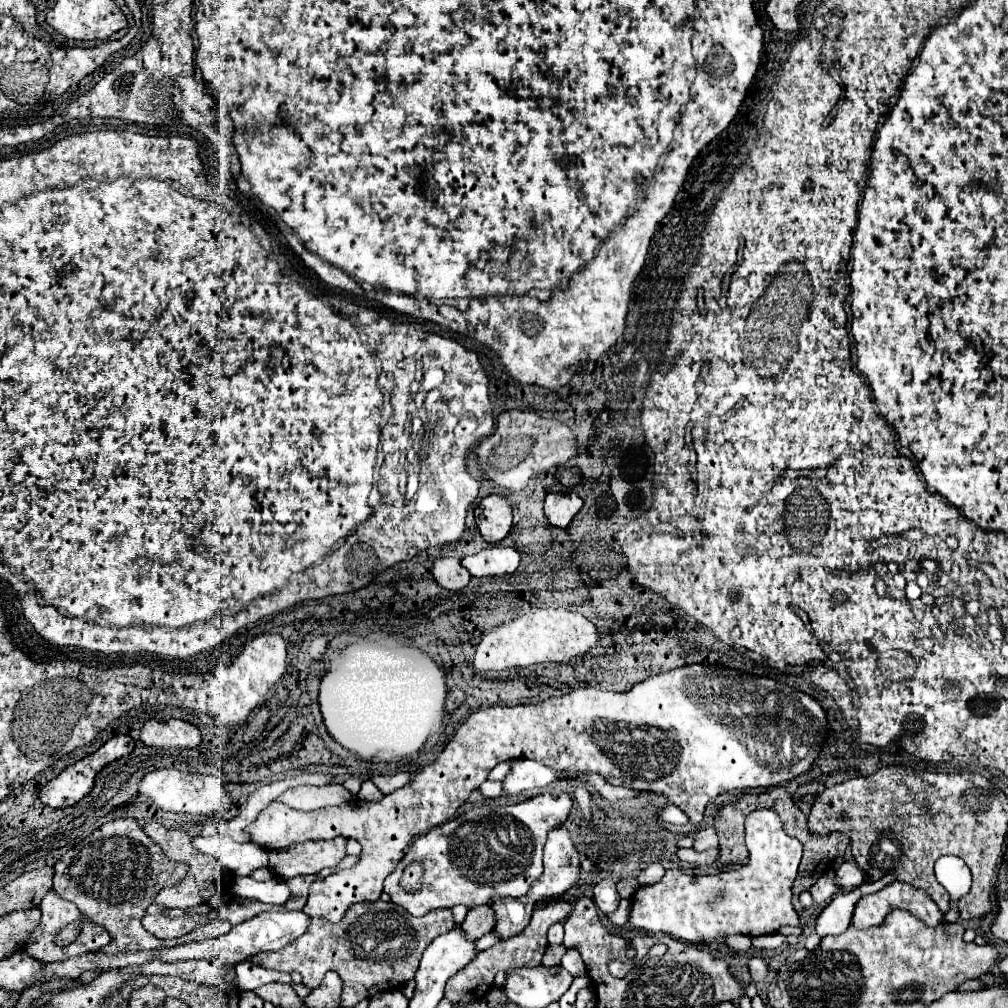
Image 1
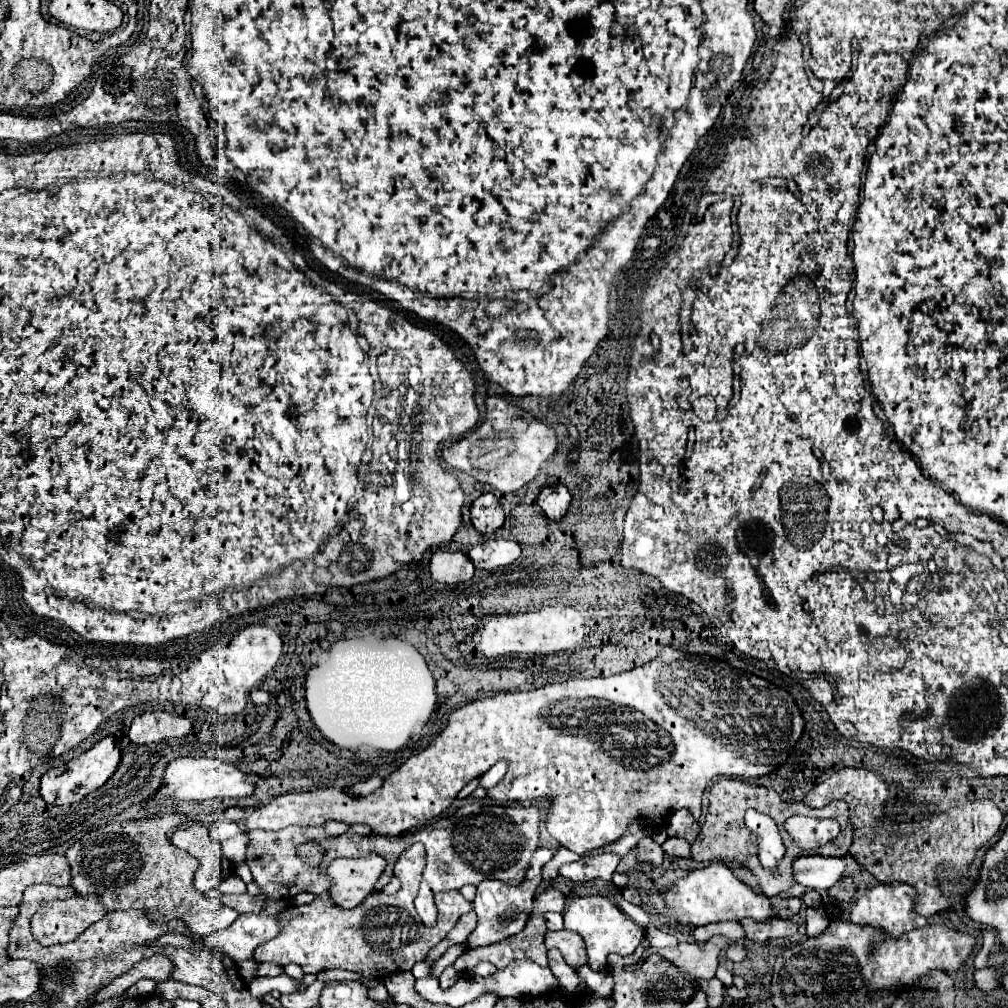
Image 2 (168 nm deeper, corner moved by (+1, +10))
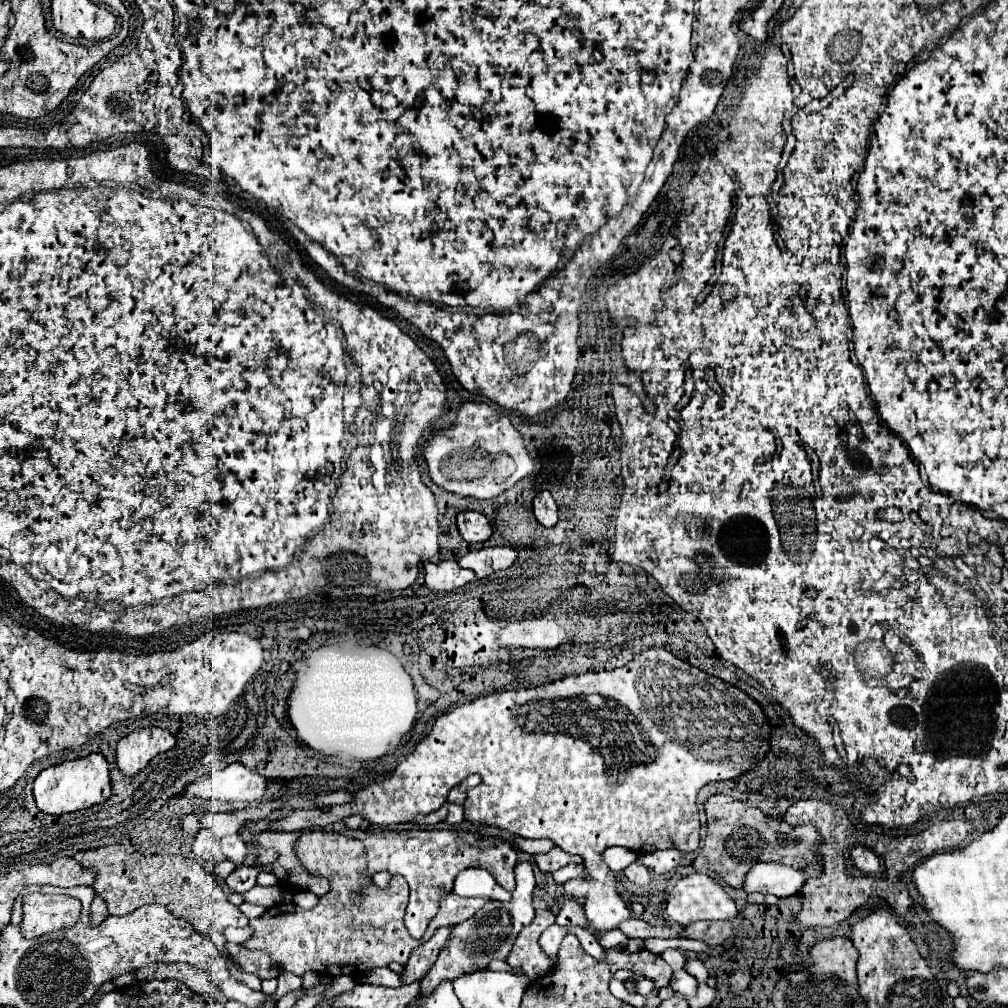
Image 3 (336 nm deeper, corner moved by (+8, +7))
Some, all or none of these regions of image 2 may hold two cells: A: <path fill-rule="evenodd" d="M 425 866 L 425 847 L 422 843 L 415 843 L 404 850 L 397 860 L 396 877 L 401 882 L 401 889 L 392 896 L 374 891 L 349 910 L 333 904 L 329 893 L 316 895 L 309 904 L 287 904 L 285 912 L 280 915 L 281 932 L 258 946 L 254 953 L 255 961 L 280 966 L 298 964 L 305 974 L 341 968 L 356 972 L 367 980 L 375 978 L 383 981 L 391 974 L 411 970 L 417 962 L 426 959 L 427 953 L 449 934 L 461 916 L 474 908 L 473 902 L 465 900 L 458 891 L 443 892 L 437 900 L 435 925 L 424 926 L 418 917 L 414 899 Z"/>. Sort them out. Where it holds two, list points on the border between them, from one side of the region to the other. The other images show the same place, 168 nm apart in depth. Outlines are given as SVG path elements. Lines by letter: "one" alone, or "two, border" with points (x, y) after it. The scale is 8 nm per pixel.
A: one

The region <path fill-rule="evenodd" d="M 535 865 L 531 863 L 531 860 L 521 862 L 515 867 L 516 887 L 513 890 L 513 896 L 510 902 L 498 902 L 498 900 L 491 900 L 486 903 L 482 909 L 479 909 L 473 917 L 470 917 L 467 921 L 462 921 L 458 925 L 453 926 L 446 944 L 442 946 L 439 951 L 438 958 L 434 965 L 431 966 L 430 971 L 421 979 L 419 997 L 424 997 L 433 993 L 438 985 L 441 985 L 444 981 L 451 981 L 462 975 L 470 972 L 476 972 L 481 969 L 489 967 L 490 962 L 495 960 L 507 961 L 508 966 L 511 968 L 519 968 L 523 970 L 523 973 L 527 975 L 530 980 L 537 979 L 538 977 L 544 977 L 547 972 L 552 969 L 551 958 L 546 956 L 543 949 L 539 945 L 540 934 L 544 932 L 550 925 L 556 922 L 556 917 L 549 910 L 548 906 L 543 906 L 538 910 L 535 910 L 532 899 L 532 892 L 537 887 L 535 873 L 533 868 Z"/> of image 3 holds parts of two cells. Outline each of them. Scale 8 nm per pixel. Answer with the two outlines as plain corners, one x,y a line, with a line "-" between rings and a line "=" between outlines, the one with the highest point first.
531,860
521,862
515,867
516,887
513,890
513,896
510,902
491,900
491,902
486,903
482,909
479,909
473,917
453,926
452,932
448,940
446,940
446,944
442,946
442,949
439,951
438,958
436,958
434,965
431,966
430,971
426,973
423,979
419,981
419,997
430,995
430,993
433,993
436,987
441,985
444,981
452,982
453,979
461,977
462,975
486,969
489,967
490,962
494,962
495,960
507,961
516,936
520,933
520,930
530,924
535,917
535,908
532,903
532,892
537,887
536,880
534,879
535,873
533,873
534,867
535,865
531,863
=
543,906
535,910
534,920
520,930
507,957
508,966
519,968
530,980
544,977
552,969
551,958
539,945
540,934
556,922
556,917

